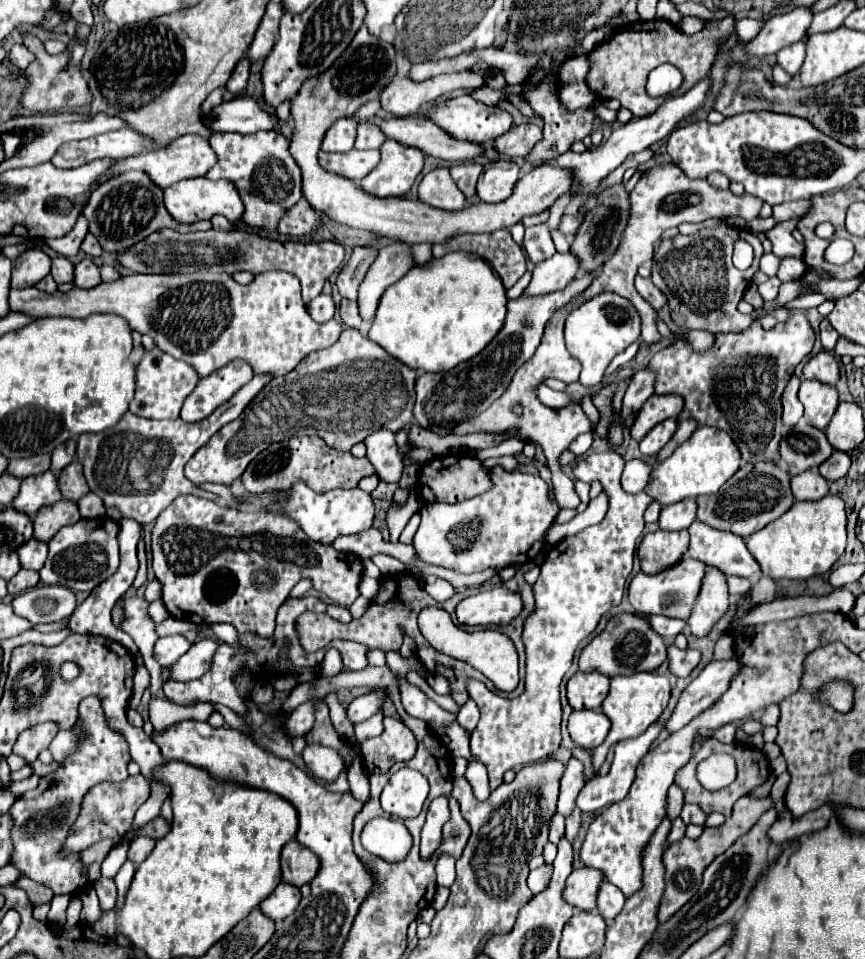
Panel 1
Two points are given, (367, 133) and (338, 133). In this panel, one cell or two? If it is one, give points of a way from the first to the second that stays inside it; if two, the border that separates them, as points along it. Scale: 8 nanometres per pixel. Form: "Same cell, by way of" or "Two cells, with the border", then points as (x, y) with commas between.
Two cells, with the border (355, 148), (357, 128), (360, 124), (360, 121)

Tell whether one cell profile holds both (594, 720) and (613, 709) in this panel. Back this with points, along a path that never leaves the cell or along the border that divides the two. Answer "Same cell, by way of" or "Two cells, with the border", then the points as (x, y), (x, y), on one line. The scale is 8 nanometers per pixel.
Two cells, with the border (591, 751), (600, 746), (606, 740), (606, 737), (610, 732), (610, 719), (608, 719), (606, 715), (604, 715), (604, 712), (601, 710)

